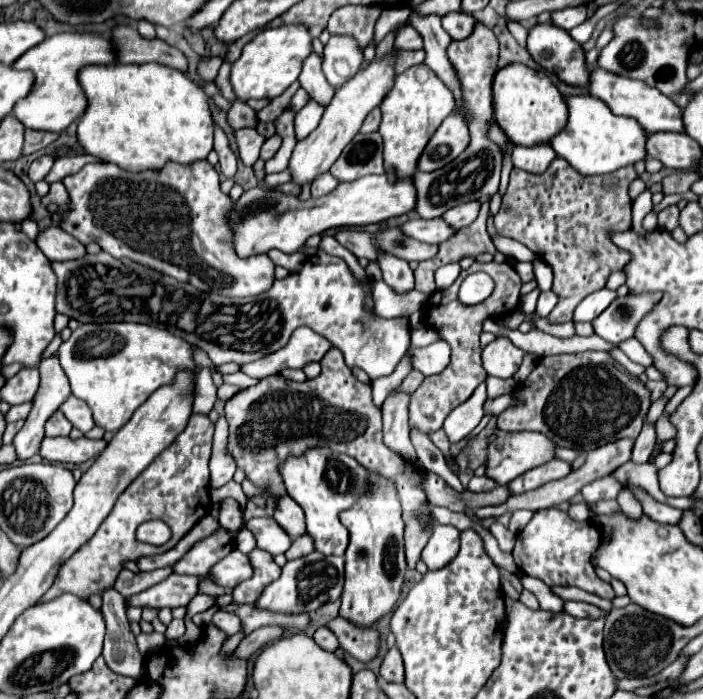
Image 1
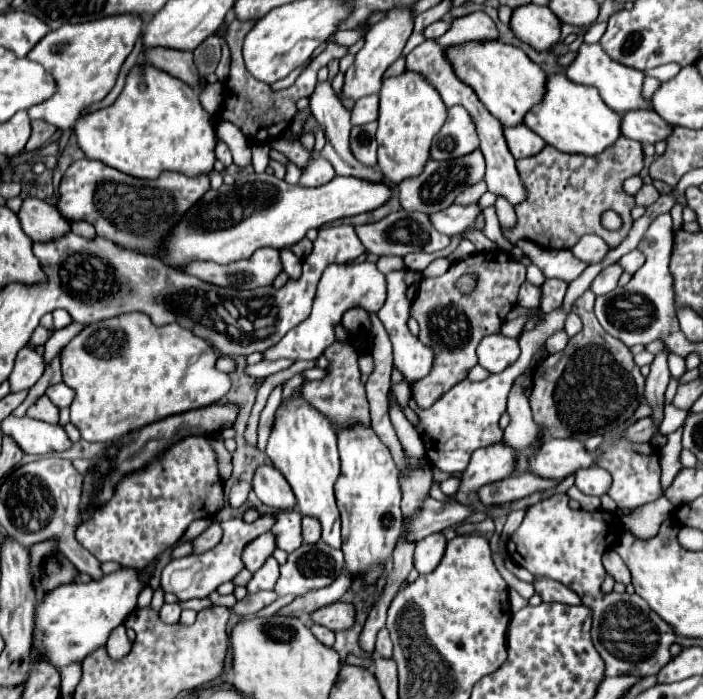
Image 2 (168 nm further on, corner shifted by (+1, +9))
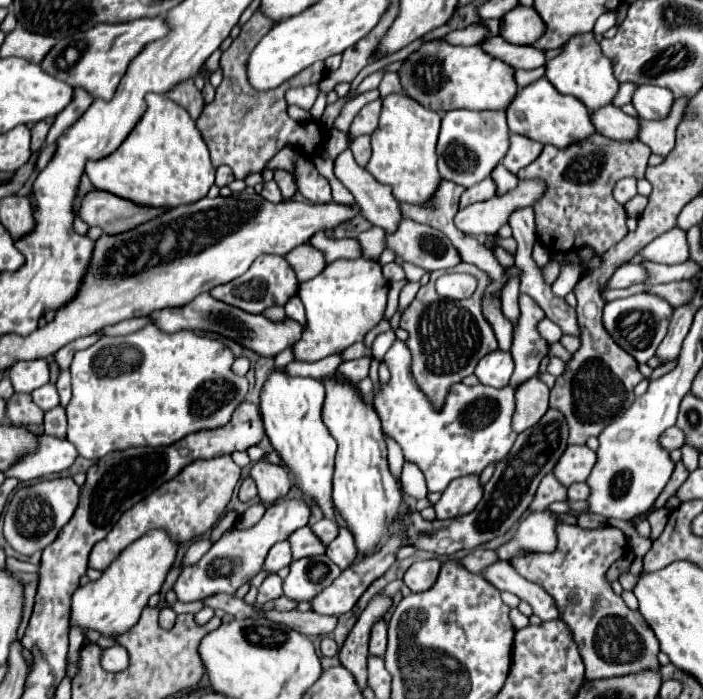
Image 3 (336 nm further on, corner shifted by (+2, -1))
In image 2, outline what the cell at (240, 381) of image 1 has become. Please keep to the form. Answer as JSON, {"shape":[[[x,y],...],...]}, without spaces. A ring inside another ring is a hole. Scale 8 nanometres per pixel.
{"shape":[[[261,360],[259,364],[247,366],[247,368],[245,368],[245,374],[247,374],[247,376],[253,376],[253,378],[267,378],[267,376],[271,376],[271,374],[277,374],[277,372],[289,368],[291,364],[293,364],[291,360],[277,360],[277,362]]]}

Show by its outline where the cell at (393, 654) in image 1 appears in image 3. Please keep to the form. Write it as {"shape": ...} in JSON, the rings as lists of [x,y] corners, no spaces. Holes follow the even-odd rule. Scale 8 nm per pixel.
{"shape":[[[376,620],[370,634],[372,634],[370,636],[370,654],[384,656],[384,652],[386,652],[386,622]]]}

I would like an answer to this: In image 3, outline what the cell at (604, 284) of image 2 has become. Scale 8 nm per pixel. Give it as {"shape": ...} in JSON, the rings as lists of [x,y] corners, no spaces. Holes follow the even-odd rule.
{"shape":[[[624,264],[620,266],[608,282],[608,288],[628,288],[632,284],[644,284],[648,280],[648,272],[642,264]]]}

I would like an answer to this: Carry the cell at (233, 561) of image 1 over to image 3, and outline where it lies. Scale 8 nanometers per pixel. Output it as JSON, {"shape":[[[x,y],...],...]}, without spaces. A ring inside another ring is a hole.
{"shape":[[[278,542],[272,546],[272,550],[268,552],[268,558],[264,562],[264,570],[268,572],[278,572],[284,566],[290,566],[292,556],[290,556],[290,542]]]}

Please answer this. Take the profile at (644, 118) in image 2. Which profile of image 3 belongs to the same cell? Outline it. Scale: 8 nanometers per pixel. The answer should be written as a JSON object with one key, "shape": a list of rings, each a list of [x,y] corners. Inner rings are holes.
{"shape":[[[602,106],[598,112],[590,112],[590,120],[598,132],[612,140],[634,140],[638,138],[638,120],[624,114],[616,106]]]}

